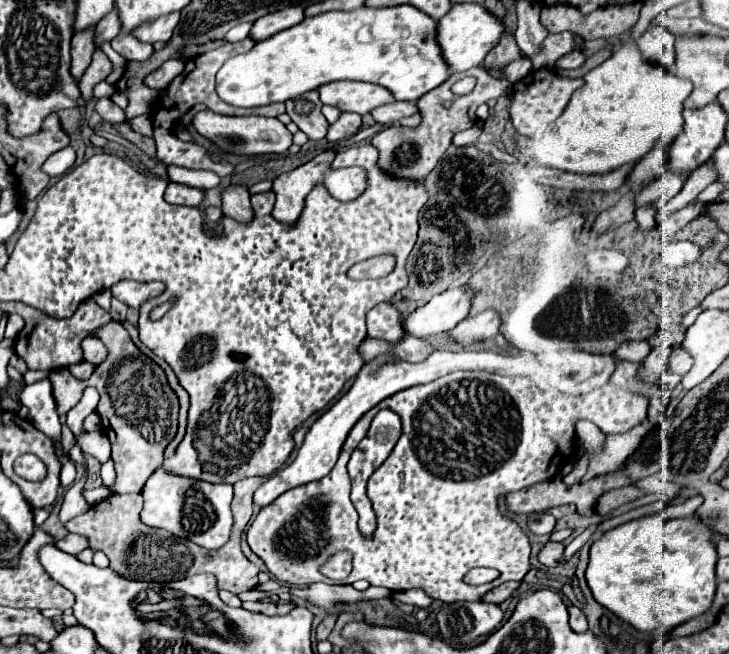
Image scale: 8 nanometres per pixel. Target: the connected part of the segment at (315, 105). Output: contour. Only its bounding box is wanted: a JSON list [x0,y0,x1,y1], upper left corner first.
[286,91,328,139]

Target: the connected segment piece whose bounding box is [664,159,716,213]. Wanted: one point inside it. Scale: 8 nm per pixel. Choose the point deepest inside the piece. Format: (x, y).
(700, 179)

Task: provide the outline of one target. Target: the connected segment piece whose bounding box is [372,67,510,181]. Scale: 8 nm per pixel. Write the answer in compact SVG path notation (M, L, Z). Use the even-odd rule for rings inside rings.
M476 67L476 69L470 69L468 73L452 73L452 77L448 81L444 81L440 87L428 91L424 97L418 99L418 105L420 105L420 115L422 115L422 123L418 127L398 127L400 135L390 135L390 127L380 131L378 135L372 137L372 145L380 151L380 167L388 173L394 173L396 177L408 177L408 179L426 179L426 175L434 169L434 165L440 161L440 157L444 155L444 151L450 147L452 143L452 137L458 133L458 131L464 131L464 129L470 129L472 125L476 125L476 109L478 105L482 103L488 103L492 99L498 99L500 95L506 95L510 89L510 83L508 81L500 81L496 77L492 77L486 69L482 67ZM466 75L472 75L476 77L476 87L472 93L468 95L462 95L462 97L456 97L450 87L466 77ZM444 101L452 101L450 107L444 107Z

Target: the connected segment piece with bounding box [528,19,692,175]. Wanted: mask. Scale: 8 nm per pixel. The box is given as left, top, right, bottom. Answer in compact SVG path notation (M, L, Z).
M640 19L638 25L634 25L634 29L632 29L630 41L626 41L618 51L614 51L610 59L606 59L604 63L600 63L598 67L594 67L592 71L588 71L584 75L584 85L574 91L564 113L554 123L556 131L548 135L546 145L542 145L542 149L540 149L540 145L536 147L536 143L530 143L528 155L538 165L546 165L546 167L562 169L562 171L572 171L572 173L582 173L582 175L608 173L608 171L614 171L630 161L640 161L654 147L654 143L660 139L664 129L671 131L673 141L682 132L683 103L688 97L688 93L692 91L692 83L676 77L674 73L670 73L662 65L652 65L642 59L638 45L636 45L636 39L644 33L646 25L648 23L644 23Z

